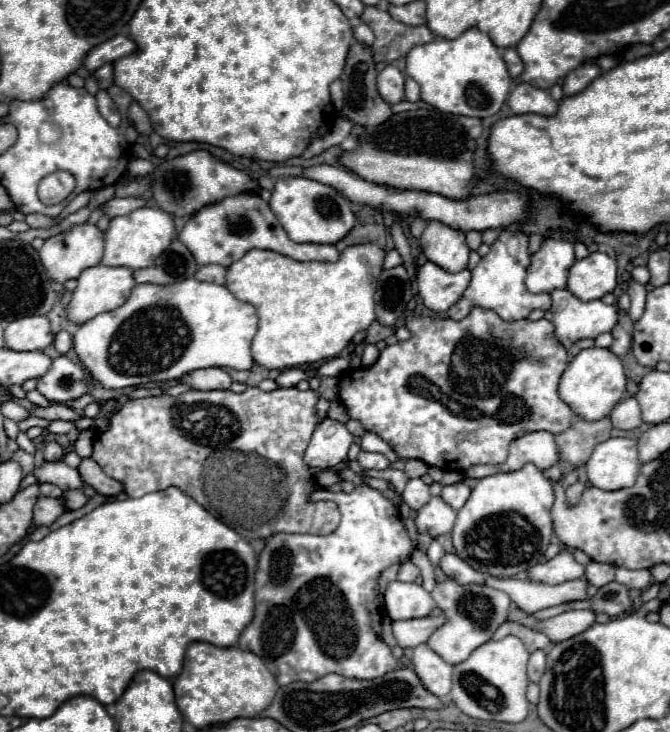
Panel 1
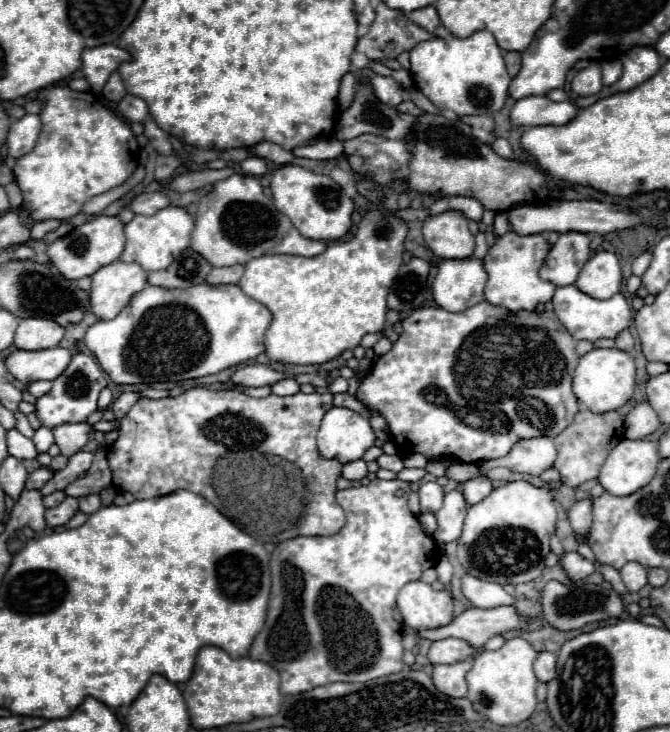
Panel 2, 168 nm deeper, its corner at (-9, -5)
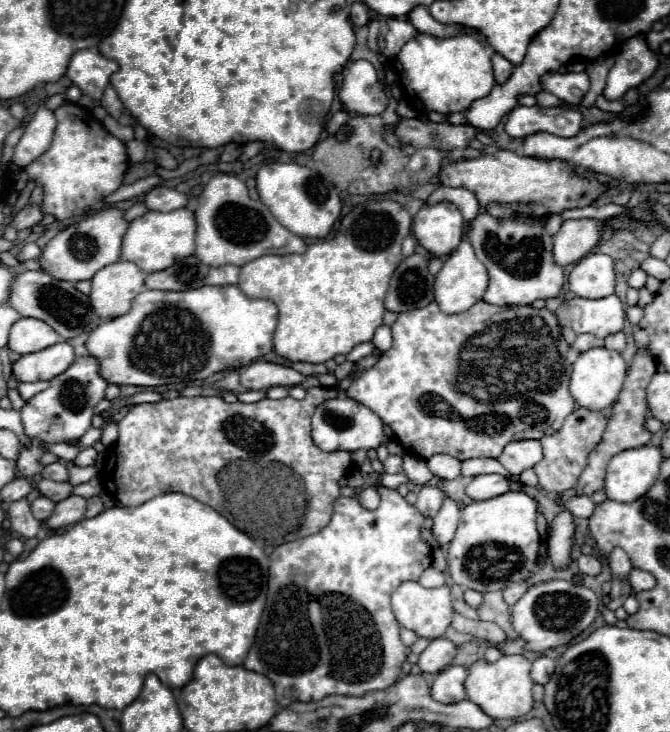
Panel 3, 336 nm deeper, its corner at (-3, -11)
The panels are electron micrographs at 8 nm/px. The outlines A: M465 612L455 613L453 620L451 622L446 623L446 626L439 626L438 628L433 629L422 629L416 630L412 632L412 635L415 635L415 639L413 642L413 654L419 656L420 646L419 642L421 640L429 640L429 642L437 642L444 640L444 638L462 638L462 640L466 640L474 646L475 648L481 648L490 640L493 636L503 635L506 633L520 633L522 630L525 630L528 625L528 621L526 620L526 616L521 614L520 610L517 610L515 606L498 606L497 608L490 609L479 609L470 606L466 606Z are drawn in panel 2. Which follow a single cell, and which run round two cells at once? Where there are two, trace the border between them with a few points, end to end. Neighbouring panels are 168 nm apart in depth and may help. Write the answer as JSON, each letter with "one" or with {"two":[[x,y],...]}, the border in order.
{"A":"one"}

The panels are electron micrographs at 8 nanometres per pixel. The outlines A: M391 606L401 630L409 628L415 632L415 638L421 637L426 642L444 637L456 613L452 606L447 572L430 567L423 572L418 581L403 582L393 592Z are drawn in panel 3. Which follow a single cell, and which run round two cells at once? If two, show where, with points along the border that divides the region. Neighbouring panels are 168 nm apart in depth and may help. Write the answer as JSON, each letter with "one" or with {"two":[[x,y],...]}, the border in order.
{"A":{"two":[[417,581],[425,587],[447,585]]}}

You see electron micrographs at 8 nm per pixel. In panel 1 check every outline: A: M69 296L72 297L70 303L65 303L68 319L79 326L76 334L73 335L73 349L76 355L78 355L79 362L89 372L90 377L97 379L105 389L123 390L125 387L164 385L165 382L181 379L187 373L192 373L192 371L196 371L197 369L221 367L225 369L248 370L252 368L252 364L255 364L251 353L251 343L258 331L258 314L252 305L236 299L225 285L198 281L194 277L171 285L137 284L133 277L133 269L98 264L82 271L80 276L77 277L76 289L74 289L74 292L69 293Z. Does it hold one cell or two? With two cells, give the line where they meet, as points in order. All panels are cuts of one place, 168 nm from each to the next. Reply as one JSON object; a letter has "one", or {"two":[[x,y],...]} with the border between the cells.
{"A":{"two":[[137,284],[131,289],[127,298],[121,304],[112,310],[100,312],[78,325]]}}

